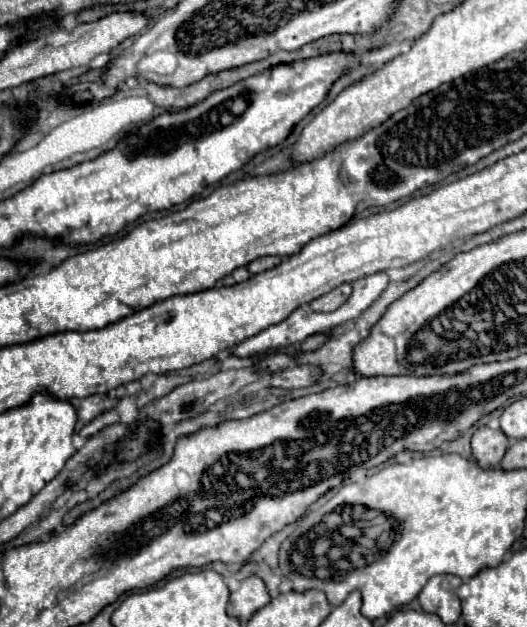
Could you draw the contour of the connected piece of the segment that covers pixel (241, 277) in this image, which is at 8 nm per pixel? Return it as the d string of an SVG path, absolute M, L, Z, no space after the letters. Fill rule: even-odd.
M238 268L238 270L234 270L230 276L226 276L226 278L222 280L222 284L224 284L224 286L232 286L232 284L244 282L244 280L248 280L248 278L250 278L250 272L248 272L246 268Z

